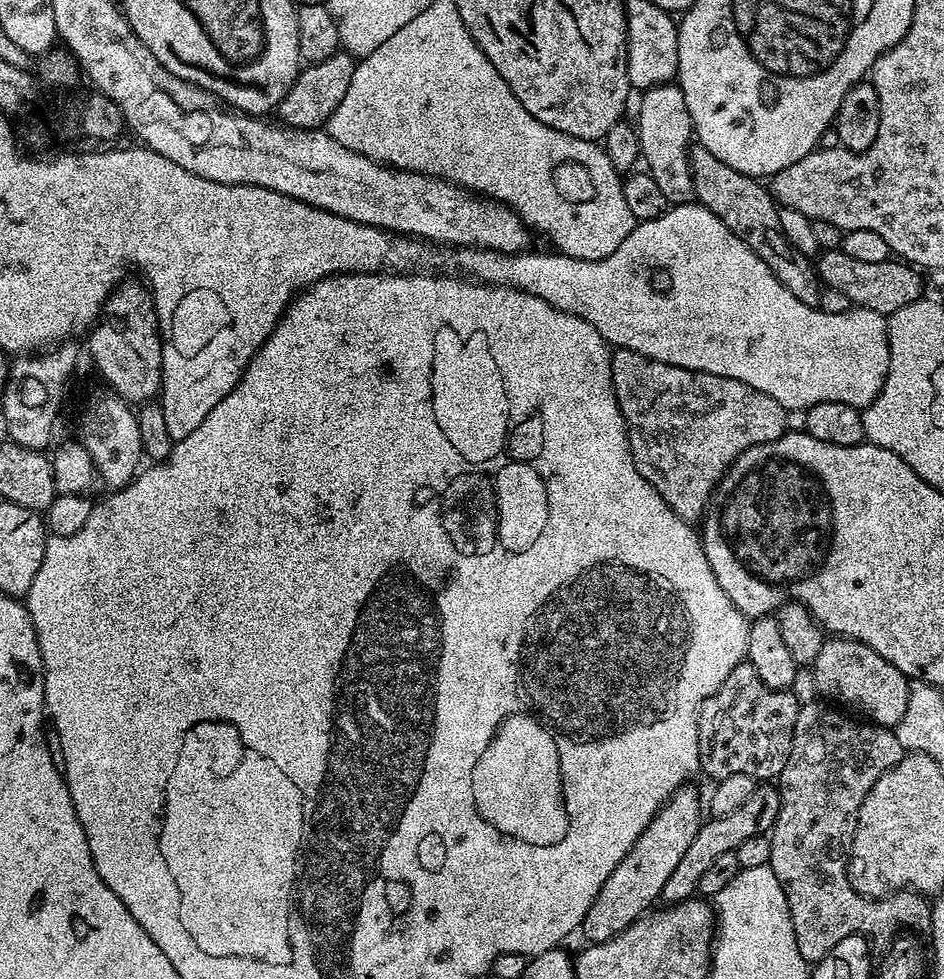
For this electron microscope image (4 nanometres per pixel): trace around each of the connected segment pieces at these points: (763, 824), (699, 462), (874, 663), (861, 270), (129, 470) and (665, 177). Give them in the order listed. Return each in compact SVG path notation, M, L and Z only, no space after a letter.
M764 782L754 790L754 794L750 794L750 798L746 798L746 802L742 802L738 810L730 810L730 814L725 816L712 816L705 819L700 825L698 834L694 834L694 842L690 842L686 854L682 854L674 874L670 874L666 886L662 886L660 900L673 905L693 899L697 895L698 878L702 878L703 871L708 869L721 854L735 852L738 846L742 846L742 842L746 842L746 838L771 833L779 809L779 787L775 783Z
M618 348L612 352L612 385L638 474L658 490L665 509L678 514L680 520L695 522L705 515L706 505L720 477L728 471L738 454L759 444L772 444L789 431L789 409L774 402L770 394L762 394L762 390L754 390L734 378L670 366L634 350Z
M843 638L825 639L822 650L818 650L818 658L810 665L810 669L821 697L848 710L857 708L861 712L857 713L871 723L895 729L902 714L906 714L910 683L908 677L902 674L902 670L898 670L898 666L890 666L890 662L886 662L886 658L878 654L878 650L870 650L868 644Z
M824 250L819 253L814 267L823 287L846 294L852 306L874 310L885 317L894 310L902 310L902 306L910 306L910 302L925 295L924 280L920 277L923 275L913 265L899 258L869 263L860 262L841 250Z
M103 391L96 392L89 398L88 405L80 416L78 440L94 462L99 483L104 483L108 490L119 490L125 488L137 475L141 467L140 460L142 461L144 456L144 447L138 430L136 412L128 401L122 399L117 392Z
M676 84L647 89L641 96L636 125L645 167L671 205L687 204L693 199L688 153L694 133L685 96Z

